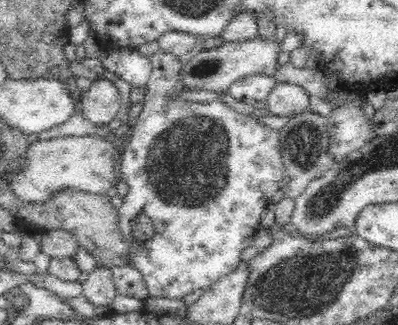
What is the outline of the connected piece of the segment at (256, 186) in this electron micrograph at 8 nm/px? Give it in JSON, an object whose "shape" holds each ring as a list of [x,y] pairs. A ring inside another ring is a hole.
{"shape":[[[159,50],[150,59],[153,67],[146,86],[146,97],[143,103],[144,109],[136,120],[131,121],[133,127],[130,144],[128,144],[128,148],[122,154],[122,161],[118,170],[123,177],[124,184],[128,186],[128,192],[123,198],[121,207],[118,209],[119,219],[117,223],[120,235],[126,241],[129,265],[143,274],[143,279],[149,290],[149,296],[180,300],[180,298],[184,298],[184,296],[188,296],[188,294],[196,292],[196,290],[202,290],[202,292],[210,290],[220,278],[232,274],[238,268],[238,265],[243,261],[242,253],[252,244],[252,238],[258,232],[261,214],[266,206],[269,205],[270,198],[281,188],[285,174],[285,165],[281,156],[280,132],[260,122],[257,116],[239,114],[228,104],[219,101],[203,104],[186,100],[184,92],[189,90],[184,81],[182,81],[182,70],[184,70],[185,63],[180,60],[180,57],[174,53]],[[138,214],[145,214],[154,224],[155,234],[149,242],[134,242],[132,239],[131,223]]]}

